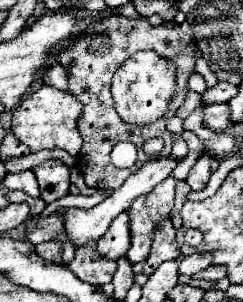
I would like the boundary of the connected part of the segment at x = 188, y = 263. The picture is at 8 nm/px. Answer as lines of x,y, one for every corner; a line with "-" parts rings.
196,253
196,255
188,255
180,263
178,273
180,275
194,275
194,273
198,273
198,271
210,267
210,265
212,265
212,255
200,255
200,253

